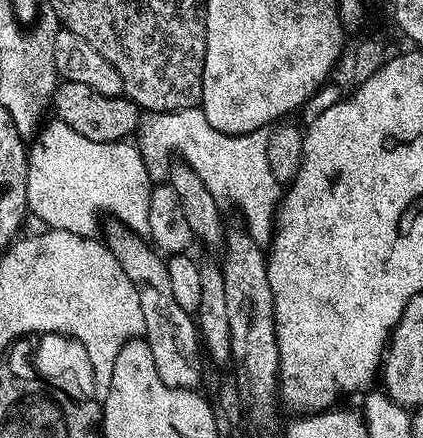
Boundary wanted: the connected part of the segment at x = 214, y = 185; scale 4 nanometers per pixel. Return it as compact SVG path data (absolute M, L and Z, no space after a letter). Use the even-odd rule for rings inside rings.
M202 107L181 112L147 112L140 117L137 147L144 160L150 181L162 181L169 168L169 154L177 152L189 165L188 169L204 184L214 201L235 206L243 213L244 227L253 241L266 245L273 231L273 209L281 196L279 182L273 178L265 155L266 129L241 135L225 135L208 125Z

